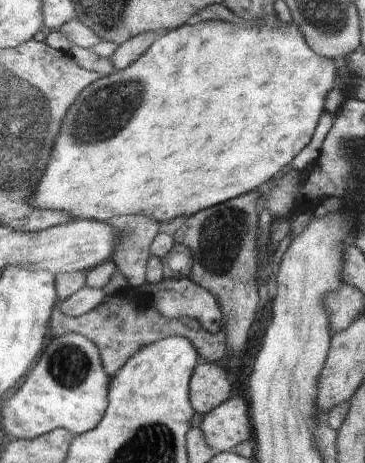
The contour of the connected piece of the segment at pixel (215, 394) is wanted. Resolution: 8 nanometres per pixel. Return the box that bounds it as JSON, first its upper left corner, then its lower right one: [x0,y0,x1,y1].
[190,361,231,415]

